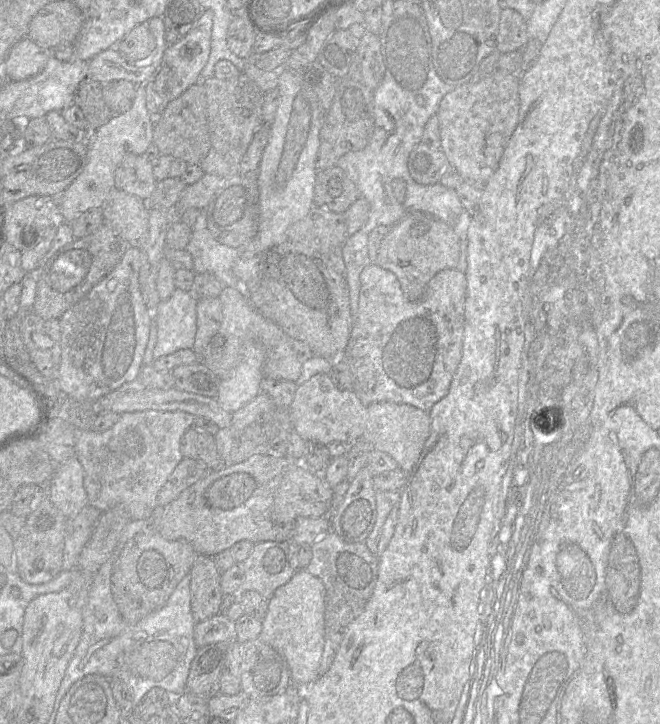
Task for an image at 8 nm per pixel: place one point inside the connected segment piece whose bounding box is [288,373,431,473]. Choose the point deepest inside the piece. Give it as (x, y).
(320, 412)

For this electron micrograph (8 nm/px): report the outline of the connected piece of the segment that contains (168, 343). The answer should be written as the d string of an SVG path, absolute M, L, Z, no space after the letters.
M175 288L172 295L152 311L157 331L153 358L192 348L197 331L197 301L192 291Z

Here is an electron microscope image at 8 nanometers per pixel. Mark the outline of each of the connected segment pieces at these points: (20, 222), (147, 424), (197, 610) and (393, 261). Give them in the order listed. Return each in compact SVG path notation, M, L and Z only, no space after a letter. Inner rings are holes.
M33 195L6 206L2 211L3 240L23 252L28 248L24 240L36 241L42 230L59 227L64 222L58 205L58 198Z
M143 410L119 415L117 422L103 432L75 428L75 456L80 462L87 504L100 511L122 506L131 520L146 520L157 506L157 495L182 460L180 441L193 425L194 415L184 411Z
M197 555L190 570L190 605L196 623L221 613L224 594L220 588L221 573L212 557Z
M413 211L391 226L372 263L397 277L408 300L419 301L433 277L442 270L455 269L459 259L460 242L452 224L425 212Z

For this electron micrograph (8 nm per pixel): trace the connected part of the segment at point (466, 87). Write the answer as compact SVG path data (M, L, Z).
M493 71L488 76L469 81L444 95L437 116L441 150L462 177L484 185L499 166L505 148L518 124L519 74Z

